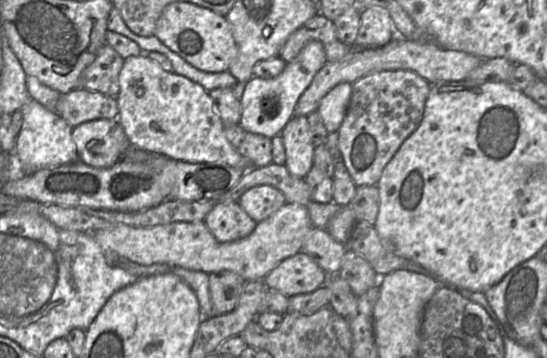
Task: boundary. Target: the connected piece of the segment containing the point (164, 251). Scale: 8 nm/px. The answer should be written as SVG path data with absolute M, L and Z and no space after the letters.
M286 203L265 220L258 222L254 231L242 239L221 243L215 239L203 221L174 222L154 227L135 228L118 226L112 229L100 229L93 232L96 242L105 250L113 251L118 255L137 264L149 266L153 264L168 264L193 271L202 271L207 274L222 271L232 271L241 275L247 282L263 280L265 276L277 267L283 260L302 251L304 241L314 226L307 205Z

